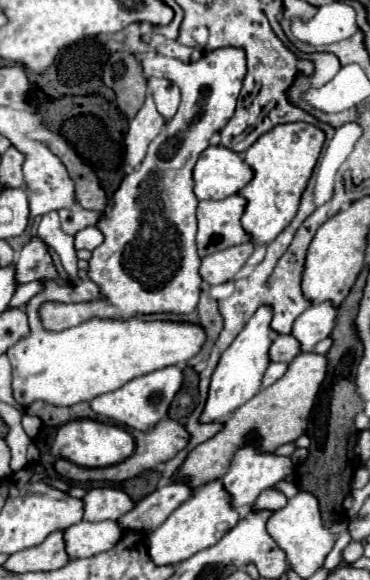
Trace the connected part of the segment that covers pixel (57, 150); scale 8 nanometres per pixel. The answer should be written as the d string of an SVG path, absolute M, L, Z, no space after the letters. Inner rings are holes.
M52 135L44 143L56 157L60 157L70 179L74 181L74 185L76 185L74 195L76 195L78 205L88 211L104 211L106 209L106 195L100 189L98 177L94 175L94 171L88 165L84 165L80 161L80 157L66 143L66 139L62 135Z

